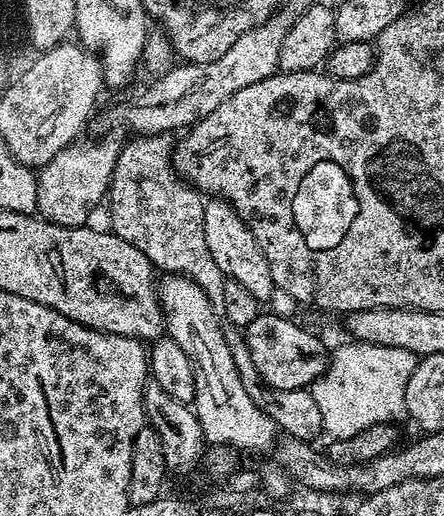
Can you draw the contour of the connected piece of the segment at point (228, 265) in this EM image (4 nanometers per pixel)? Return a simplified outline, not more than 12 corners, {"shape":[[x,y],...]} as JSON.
{"shape":[[206,199],[212,261],[252,297],[276,295],[272,269],[228,200]]}

